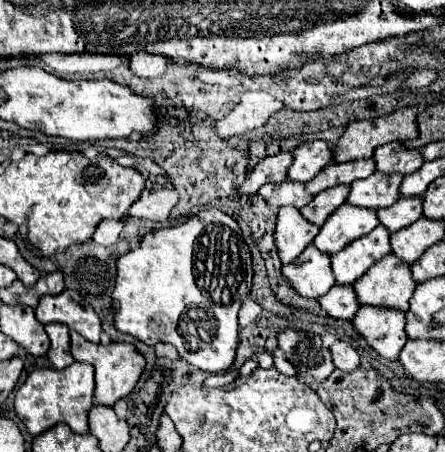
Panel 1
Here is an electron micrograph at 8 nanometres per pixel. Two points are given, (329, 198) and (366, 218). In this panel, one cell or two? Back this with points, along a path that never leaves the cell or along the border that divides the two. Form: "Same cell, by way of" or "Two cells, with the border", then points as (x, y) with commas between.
Two cells, with the border (321, 226), (324, 225), (324, 223), (334, 214), (334, 211), (336, 211), (338, 207), (341, 207), (346, 202)

